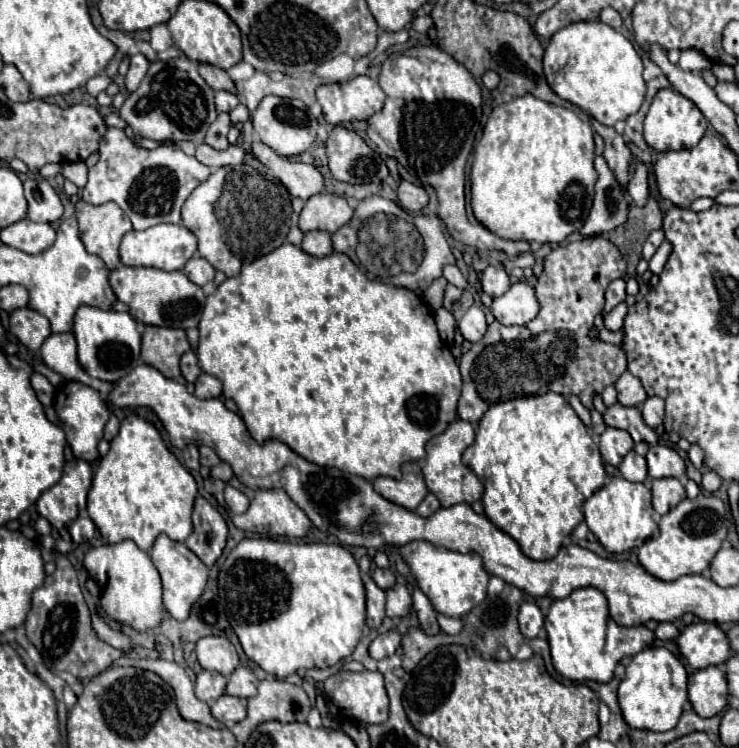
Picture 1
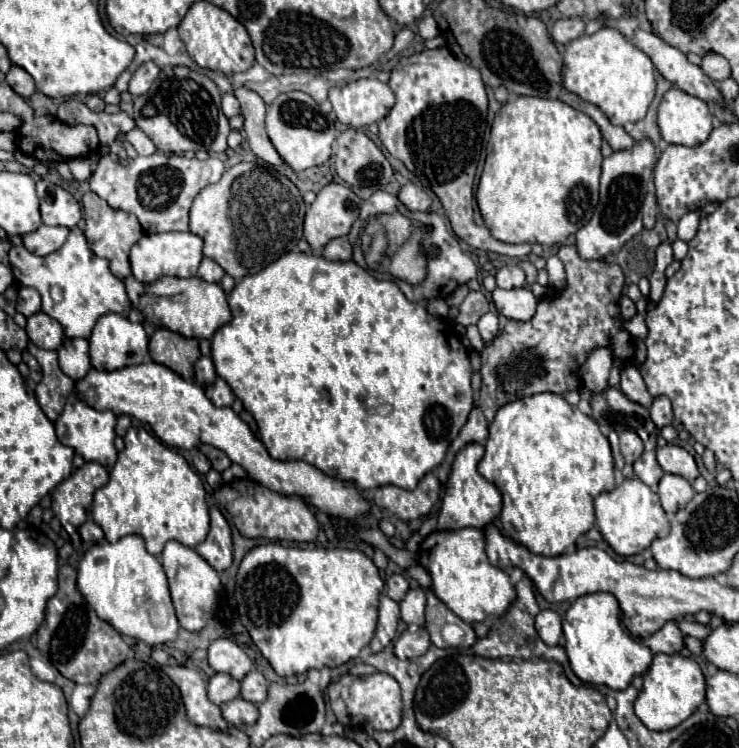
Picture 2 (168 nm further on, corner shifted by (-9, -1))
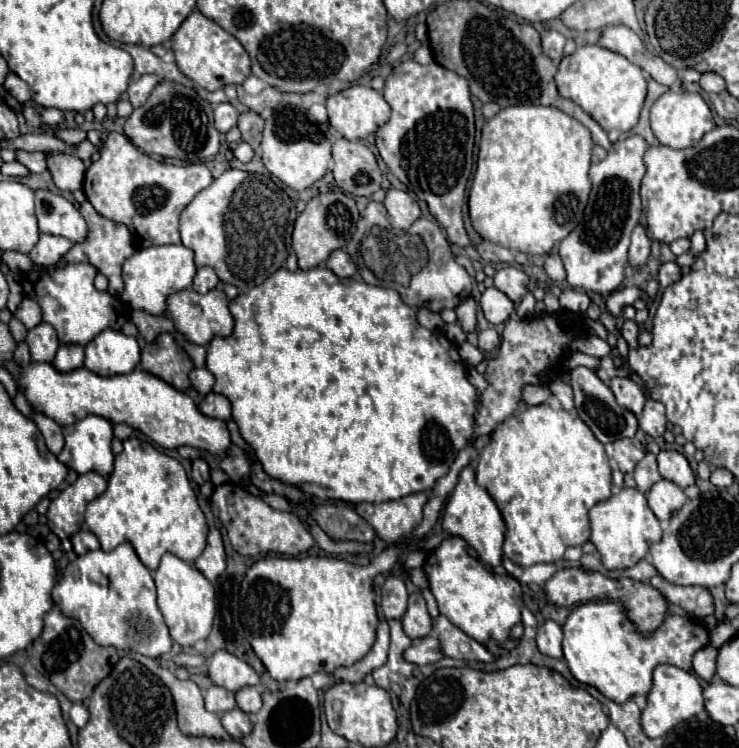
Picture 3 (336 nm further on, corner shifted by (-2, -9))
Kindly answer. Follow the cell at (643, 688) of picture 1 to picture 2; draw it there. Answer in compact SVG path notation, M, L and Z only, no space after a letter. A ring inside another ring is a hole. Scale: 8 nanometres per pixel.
M655 654L649 670L643 674L643 688L635 700L635 714L649 730L671 730L687 720L697 706L705 700L705 678L701 674L699 664L693 658L681 654Z

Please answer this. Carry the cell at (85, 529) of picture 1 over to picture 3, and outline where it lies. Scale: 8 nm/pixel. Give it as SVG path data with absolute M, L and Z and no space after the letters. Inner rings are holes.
M80 530L72 536L72 547L76 554L86 554L90 550L98 550L100 544L98 544L98 538L92 532Z

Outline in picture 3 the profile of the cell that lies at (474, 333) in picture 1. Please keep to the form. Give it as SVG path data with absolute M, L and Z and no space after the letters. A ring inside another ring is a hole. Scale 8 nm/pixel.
M486 328L478 332L478 348L482 352L494 352L500 346L500 334L494 328Z

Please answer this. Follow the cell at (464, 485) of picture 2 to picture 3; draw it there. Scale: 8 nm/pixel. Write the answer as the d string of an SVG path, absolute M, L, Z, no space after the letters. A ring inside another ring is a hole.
M468 466L460 472L460 480L456 484L456 488L450 494L450 500L444 508L444 520L442 520L444 532L454 534L454 536L462 536L476 552L478 556L488 562L490 566L498 566L502 564L502 542L504 542L504 532L506 532L506 524L502 520L502 514L496 506L496 502L490 498L490 494L480 488L476 484L476 476L474 470Z

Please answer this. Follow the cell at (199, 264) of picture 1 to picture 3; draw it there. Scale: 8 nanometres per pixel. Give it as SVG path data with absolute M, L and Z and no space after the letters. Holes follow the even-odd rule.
M204 266L204 268L198 268L196 276L194 276L194 282L192 282L192 288L200 294L216 288L220 282L220 278L216 276L216 272L210 268L210 266Z

